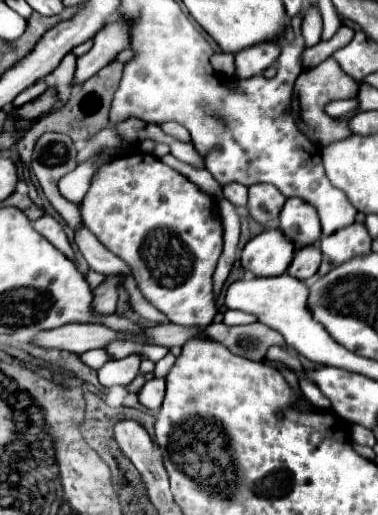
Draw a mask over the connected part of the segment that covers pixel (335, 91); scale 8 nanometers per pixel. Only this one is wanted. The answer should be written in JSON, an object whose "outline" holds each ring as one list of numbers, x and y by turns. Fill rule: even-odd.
{"outline":[[328,58,326,62,318,64,312,70,304,70,298,76,296,86,294,86,294,98,292,98,292,114,294,114,296,120,304,122,306,128,310,128,312,140,318,140,316,146,324,148,334,140,350,136,350,130,348,130,346,122,338,122,336,118,330,118,330,116,324,114,324,104,330,102,330,100,356,98,356,94,358,94,358,84,352,78,348,78,332,58]]}

